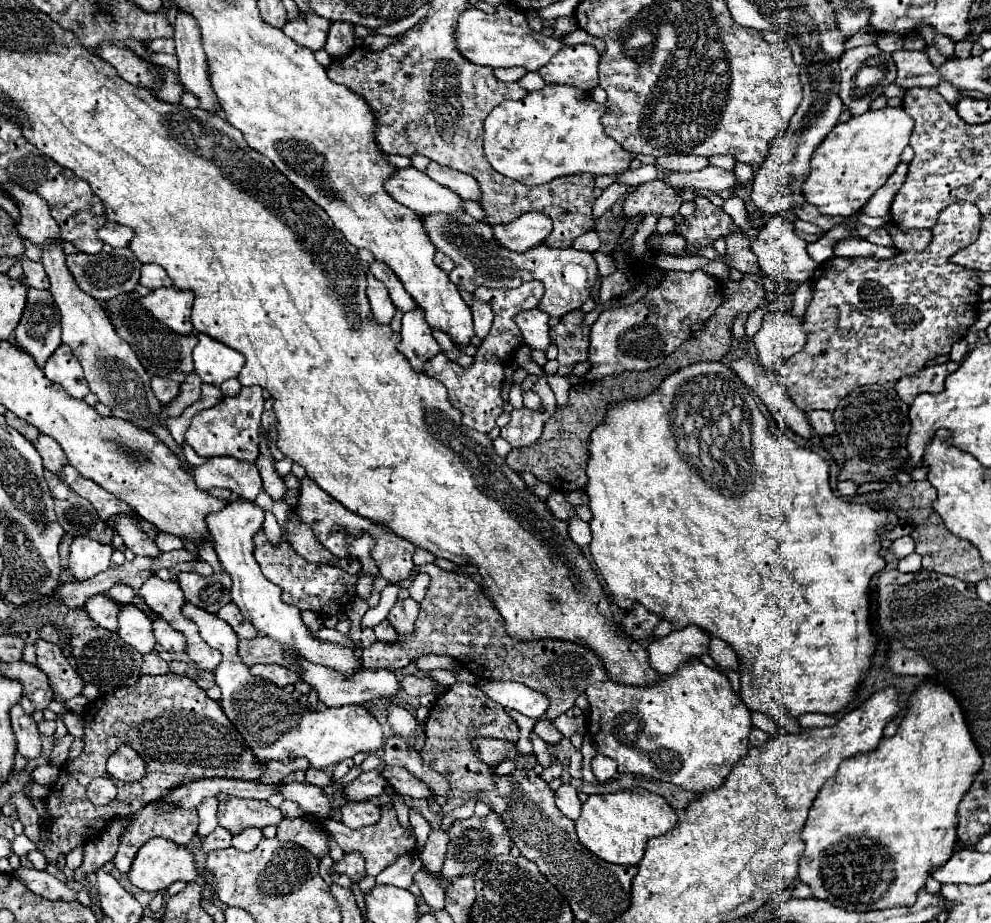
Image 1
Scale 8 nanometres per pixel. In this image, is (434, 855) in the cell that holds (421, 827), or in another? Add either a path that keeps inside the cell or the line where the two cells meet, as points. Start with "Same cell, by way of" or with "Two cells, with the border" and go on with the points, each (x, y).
Two cells, with the border (419, 854), (422, 853), (426, 841), (428, 840), (428, 837), (430, 836), (430, 833), (433, 830)

